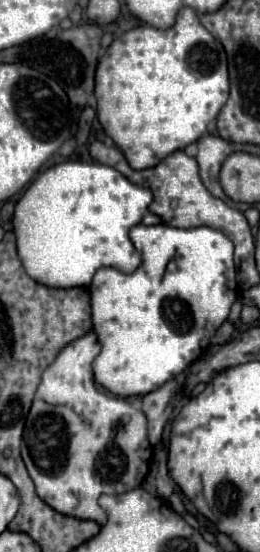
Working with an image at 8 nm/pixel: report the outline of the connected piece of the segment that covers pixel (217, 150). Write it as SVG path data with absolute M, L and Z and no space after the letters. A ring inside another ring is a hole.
M205 134L199 138L197 142L199 146L199 154L197 154L197 164L199 164L199 176L203 180L203 184L207 186L207 190L213 196L221 198L221 186L219 186L219 168L221 162L237 148L233 146L233 142L227 142L219 136L213 134Z

